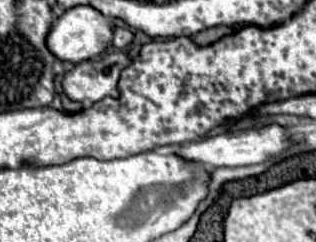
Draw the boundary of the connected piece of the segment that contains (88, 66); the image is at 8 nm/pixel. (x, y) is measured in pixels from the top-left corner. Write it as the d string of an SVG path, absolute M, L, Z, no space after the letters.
M112 53L104 59L82 61L64 77L64 93L80 103L94 103L106 95L118 97L118 77L120 71L130 65L130 57L126 53Z

